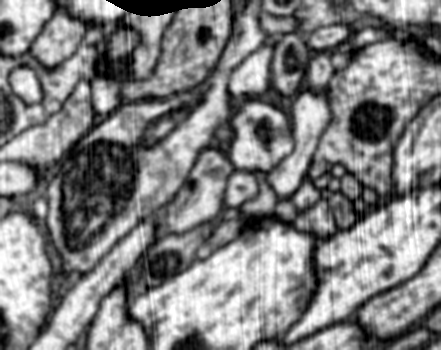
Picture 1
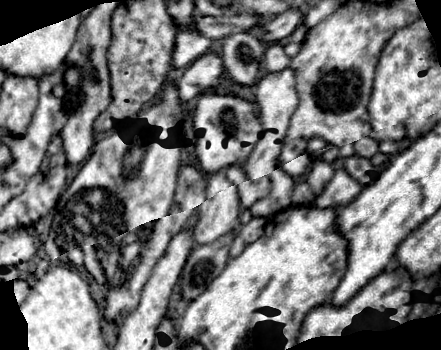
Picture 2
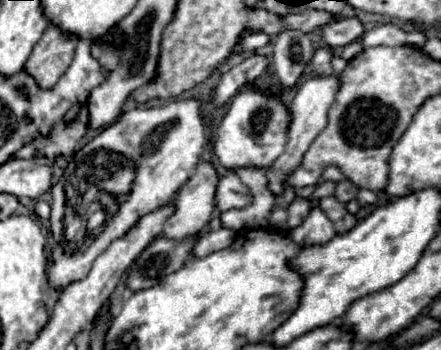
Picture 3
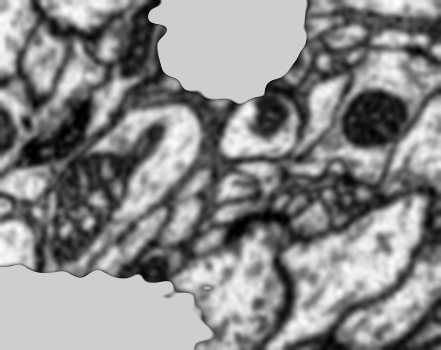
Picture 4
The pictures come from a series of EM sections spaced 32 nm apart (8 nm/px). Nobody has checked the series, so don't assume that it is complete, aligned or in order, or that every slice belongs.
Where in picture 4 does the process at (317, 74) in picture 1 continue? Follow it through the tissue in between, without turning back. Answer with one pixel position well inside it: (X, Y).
(324, 64)

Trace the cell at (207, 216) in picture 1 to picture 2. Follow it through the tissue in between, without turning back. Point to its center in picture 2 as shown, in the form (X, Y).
(218, 214)

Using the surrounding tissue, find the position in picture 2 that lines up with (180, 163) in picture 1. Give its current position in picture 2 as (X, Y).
(162, 185)

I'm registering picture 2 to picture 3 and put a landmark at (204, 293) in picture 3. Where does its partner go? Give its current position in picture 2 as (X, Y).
(251, 283)

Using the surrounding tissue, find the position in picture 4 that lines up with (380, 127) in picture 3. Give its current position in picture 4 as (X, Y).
(386, 122)

